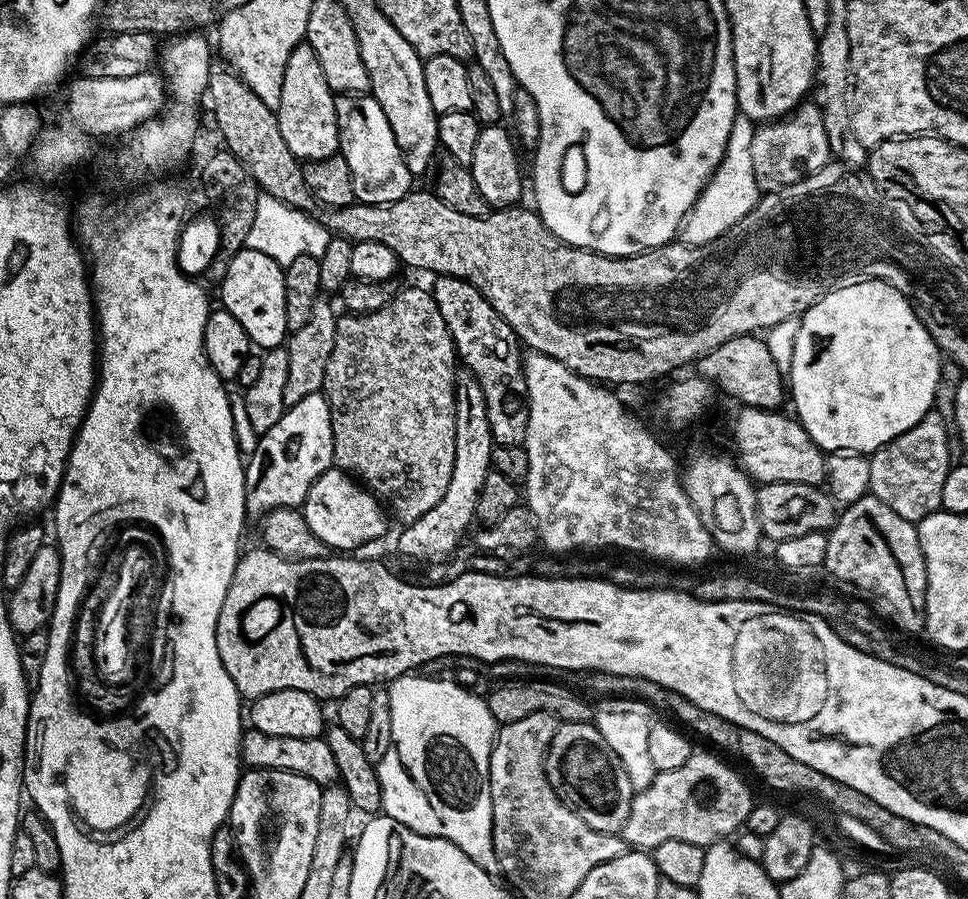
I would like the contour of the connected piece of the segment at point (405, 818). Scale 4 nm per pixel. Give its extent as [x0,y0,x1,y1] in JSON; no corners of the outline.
[376,674,498,868]

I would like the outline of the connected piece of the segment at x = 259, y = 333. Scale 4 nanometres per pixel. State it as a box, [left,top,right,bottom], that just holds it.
[219,246,289,350]

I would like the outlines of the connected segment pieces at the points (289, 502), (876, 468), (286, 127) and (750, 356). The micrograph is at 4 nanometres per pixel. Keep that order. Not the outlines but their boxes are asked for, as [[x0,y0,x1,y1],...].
[[244,392,333,518],[869,411,950,524],[274,42,339,162],[694,334,786,410]]

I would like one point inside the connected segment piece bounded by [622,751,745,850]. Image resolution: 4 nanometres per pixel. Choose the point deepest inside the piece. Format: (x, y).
(667, 810)

